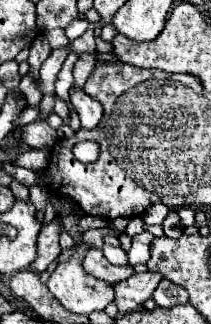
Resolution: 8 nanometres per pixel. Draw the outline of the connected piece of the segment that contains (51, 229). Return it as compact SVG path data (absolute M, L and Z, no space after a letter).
M55 218L51 222L43 224L43 230L39 234L39 246L37 246L37 260L29 266L33 272L43 272L47 266L59 256L61 246L59 246L59 234L63 232L61 222Z

